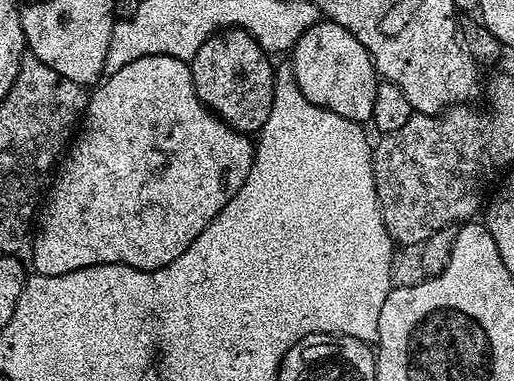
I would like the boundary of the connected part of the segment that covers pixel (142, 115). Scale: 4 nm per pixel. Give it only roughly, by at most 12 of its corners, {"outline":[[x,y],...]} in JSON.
{"outline":[[188,62],[90,90],[30,268],[174,265],[255,145]]}

